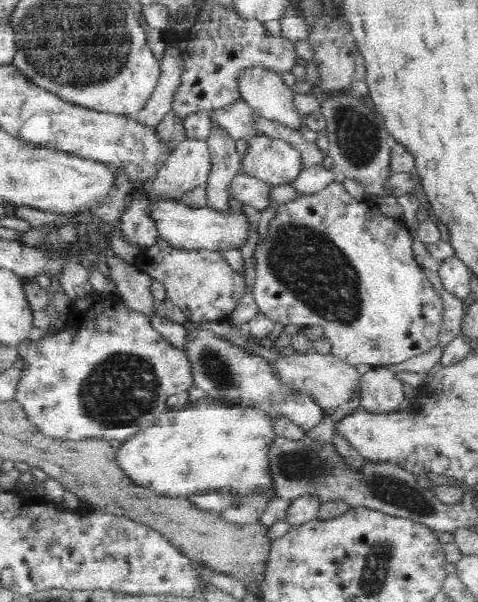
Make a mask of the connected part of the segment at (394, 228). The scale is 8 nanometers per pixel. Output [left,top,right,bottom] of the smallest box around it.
[253,182,444,368]

